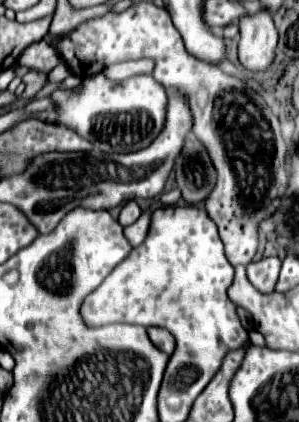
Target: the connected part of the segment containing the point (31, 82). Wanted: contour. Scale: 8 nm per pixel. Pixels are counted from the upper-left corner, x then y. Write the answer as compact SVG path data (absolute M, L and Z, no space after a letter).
M30 70L22 80L24 80L24 84L26 84L26 90L24 90L24 94L22 94L20 100L28 100L28 98L32 98L32 96L46 84L46 76L38 74L36 70Z

